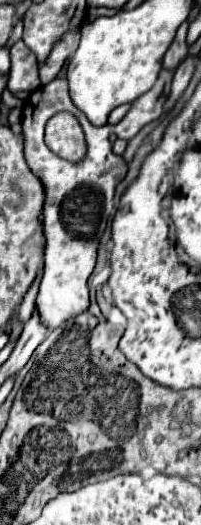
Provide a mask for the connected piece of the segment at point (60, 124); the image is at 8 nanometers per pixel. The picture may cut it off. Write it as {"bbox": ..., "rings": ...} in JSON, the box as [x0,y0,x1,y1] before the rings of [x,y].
{"bbox":[47,113,85,161],"rings":[[[57,113],[47,125],[47,145],[63,159],[81,161],[85,155],[85,137],[71,113]]]}

